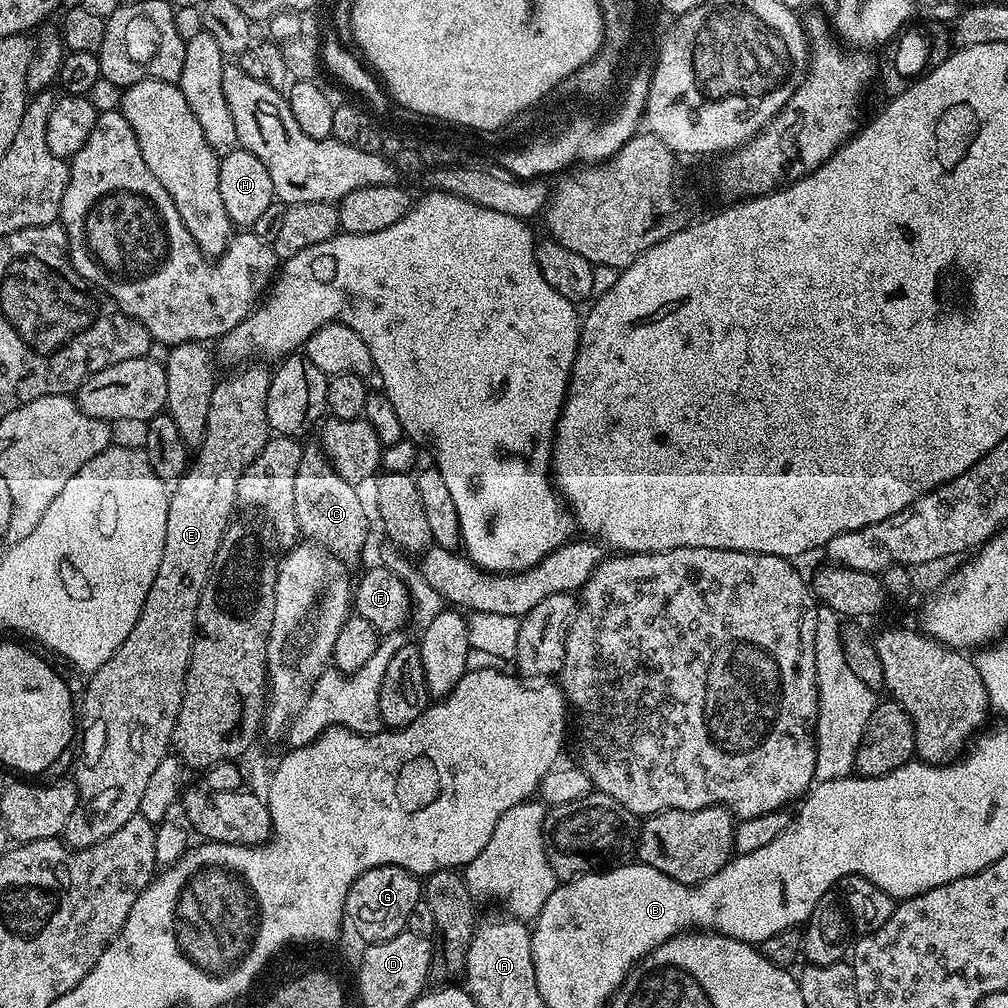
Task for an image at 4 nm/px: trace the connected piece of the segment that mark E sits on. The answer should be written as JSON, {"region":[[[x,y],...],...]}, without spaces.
{"region":[[[252,362],[247,366],[237,367],[235,370],[229,371],[232,373],[225,380],[223,378],[217,379],[216,387],[213,388],[212,397],[210,398],[210,414],[206,418],[206,434],[202,438],[200,445],[195,449],[188,469],[174,481],[170,488],[168,513],[166,514],[166,542],[162,546],[162,562],[158,562],[158,574],[154,574],[154,582],[150,586],[150,594],[146,594],[146,602],[138,614],[138,622],[134,622],[134,630],[130,630],[126,642],[122,642],[122,646],[118,646],[118,650],[114,650],[112,657],[96,672],[87,677],[88,689],[84,692],[84,708],[82,704],[82,731],[78,736],[78,744],[80,740],[80,761],[77,762],[76,773],[74,773],[80,801],[77,802],[74,814],[71,814],[70,820],[66,822],[62,833],[64,843],[73,850],[89,848],[106,838],[110,838],[114,834],[114,830],[126,826],[126,822],[130,822],[130,818],[137,816],[142,802],[142,794],[146,790],[150,777],[154,775],[154,769],[157,768],[158,762],[162,762],[164,756],[169,755],[172,731],[176,725],[178,710],[182,706],[182,694],[184,693],[184,683],[188,673],[188,663],[192,657],[192,644],[196,641],[198,635],[196,626],[198,602],[202,598],[202,590],[206,586],[208,575],[212,572],[212,563],[218,554],[218,546],[228,532],[228,525],[233,523],[234,516],[232,516],[232,511],[236,508],[236,499],[241,495],[238,490],[238,482],[242,478],[244,471],[254,462],[254,458],[258,458],[258,454],[264,449],[266,442],[270,438],[268,419],[266,418],[266,394],[272,381],[272,372],[269,369],[264,369],[260,364],[263,363]]]}

